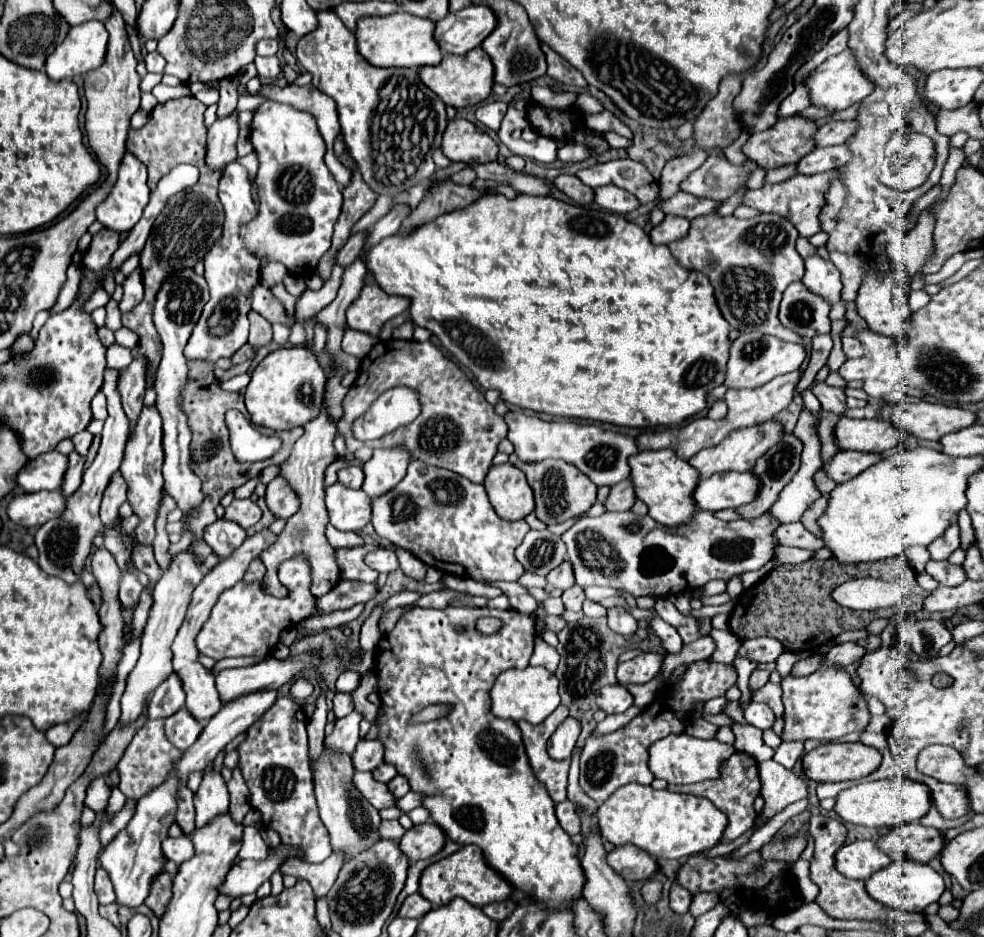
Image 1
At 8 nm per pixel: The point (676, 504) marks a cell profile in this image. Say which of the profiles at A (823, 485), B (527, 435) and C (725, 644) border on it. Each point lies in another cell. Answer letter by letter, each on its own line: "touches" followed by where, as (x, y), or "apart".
A: apart
B: touches (629, 464)
C: apart

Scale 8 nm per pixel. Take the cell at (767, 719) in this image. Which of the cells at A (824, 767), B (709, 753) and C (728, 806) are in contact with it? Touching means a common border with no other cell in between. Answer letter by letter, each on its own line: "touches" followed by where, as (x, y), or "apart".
A: apart
B: apart
C: apart

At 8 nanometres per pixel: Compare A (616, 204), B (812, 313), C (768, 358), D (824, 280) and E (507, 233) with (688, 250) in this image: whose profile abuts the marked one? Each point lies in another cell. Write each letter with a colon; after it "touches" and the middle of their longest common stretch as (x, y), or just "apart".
A: apart
B: touches (778, 311)
C: touches (775, 337)
D: touches (804, 269)
E: touches (708, 280)

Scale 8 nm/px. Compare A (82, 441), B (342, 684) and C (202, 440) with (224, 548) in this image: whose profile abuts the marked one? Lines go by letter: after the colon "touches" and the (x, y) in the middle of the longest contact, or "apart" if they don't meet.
A: apart
B: apart
C: touches (205, 526)

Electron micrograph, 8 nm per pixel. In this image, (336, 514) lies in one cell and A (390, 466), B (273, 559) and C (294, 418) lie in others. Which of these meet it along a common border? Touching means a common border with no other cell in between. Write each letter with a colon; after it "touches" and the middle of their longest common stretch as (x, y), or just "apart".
A: touches (366, 493)
B: touches (325, 506)
C: apart

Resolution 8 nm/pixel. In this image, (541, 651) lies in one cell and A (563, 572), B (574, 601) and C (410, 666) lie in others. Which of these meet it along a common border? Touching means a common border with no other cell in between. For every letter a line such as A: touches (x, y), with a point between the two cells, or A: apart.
A: apart
B: apart
C: touches (532, 649)

